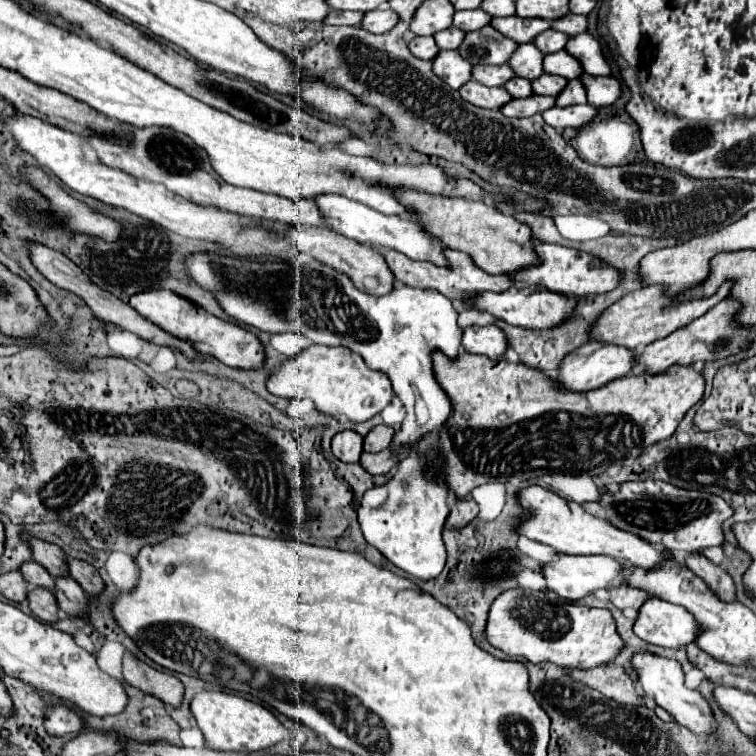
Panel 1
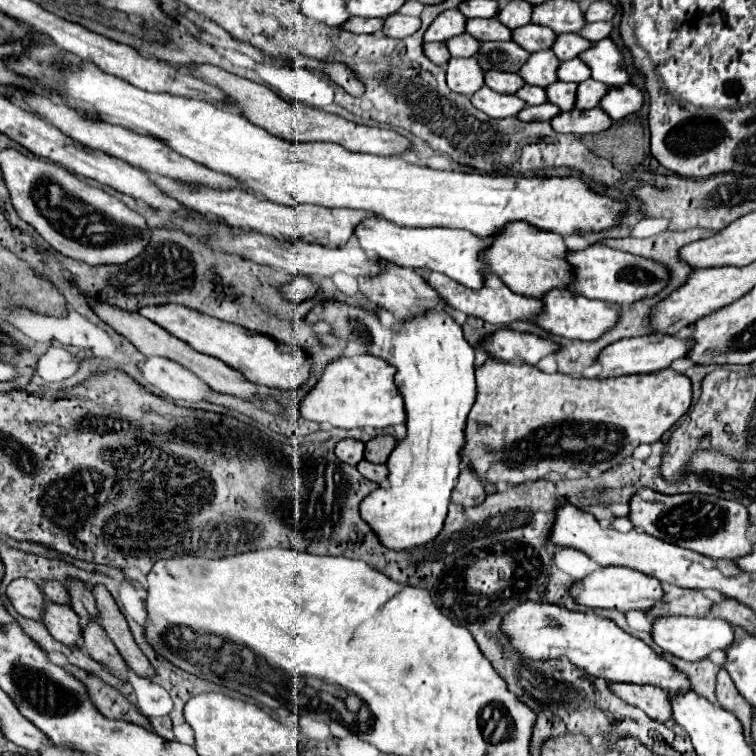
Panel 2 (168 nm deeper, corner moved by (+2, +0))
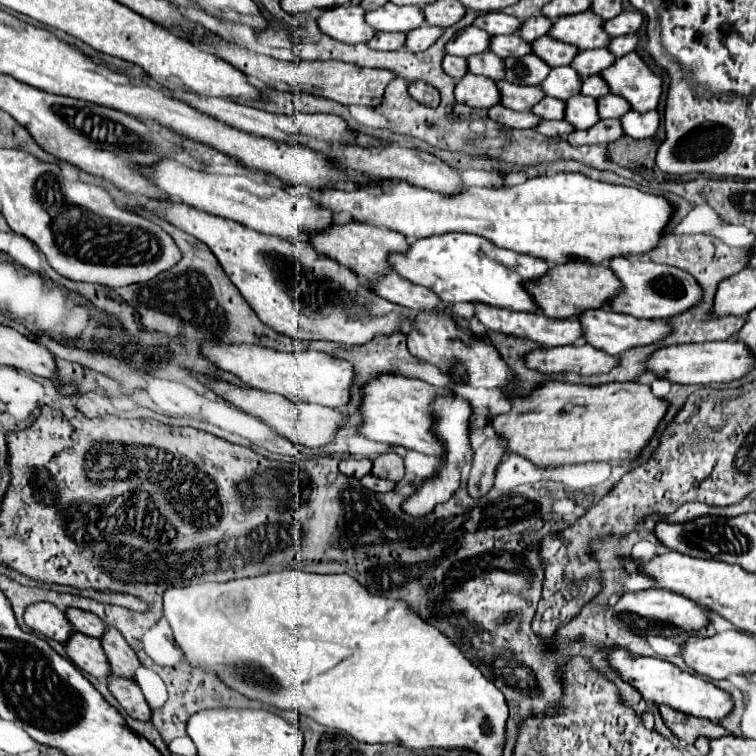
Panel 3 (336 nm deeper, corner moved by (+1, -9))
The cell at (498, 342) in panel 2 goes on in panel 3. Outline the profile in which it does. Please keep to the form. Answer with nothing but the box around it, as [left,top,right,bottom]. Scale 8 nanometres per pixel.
[523,344,617,374]

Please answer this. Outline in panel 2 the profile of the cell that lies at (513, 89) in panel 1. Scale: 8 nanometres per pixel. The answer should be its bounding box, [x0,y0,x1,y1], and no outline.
[516,85,548,105]

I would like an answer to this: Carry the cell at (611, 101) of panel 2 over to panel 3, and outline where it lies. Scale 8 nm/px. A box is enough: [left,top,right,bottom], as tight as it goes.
[619,110,659,140]

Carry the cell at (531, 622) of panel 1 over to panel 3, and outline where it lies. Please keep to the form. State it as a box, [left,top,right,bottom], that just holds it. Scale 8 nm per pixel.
[601,646,733,722]

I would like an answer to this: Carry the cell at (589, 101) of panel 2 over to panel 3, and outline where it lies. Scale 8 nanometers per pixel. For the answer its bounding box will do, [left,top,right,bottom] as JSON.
[597,94,631,118]

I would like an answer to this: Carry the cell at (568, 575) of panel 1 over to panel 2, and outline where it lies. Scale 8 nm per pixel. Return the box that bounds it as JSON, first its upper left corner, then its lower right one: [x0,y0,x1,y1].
[576,567,664,613]

